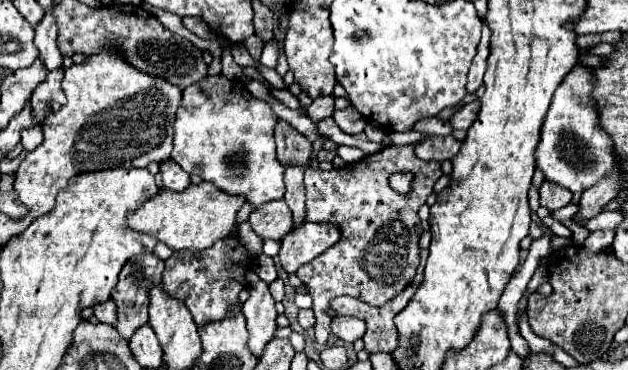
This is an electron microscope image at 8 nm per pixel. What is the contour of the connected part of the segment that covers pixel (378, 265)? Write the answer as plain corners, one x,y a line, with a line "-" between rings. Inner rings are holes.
392,146
366,156
360,162
334,168
330,172
308,168
304,172
306,184
306,208
310,222
332,222
342,230
342,238
328,252
316,256
316,260
304,264
296,276
308,288
314,298
316,323
314,336
320,346
326,344
331,333
332,318
326,313
330,300
336,296
354,296
372,306
380,306
396,292
402,292
418,268
418,240
422,226
418,210
426,204
434,184
442,176
440,162
426,162
414,154
414,146
-
396,170
416,172
416,184
412,196
404,200
390,190
388,176

